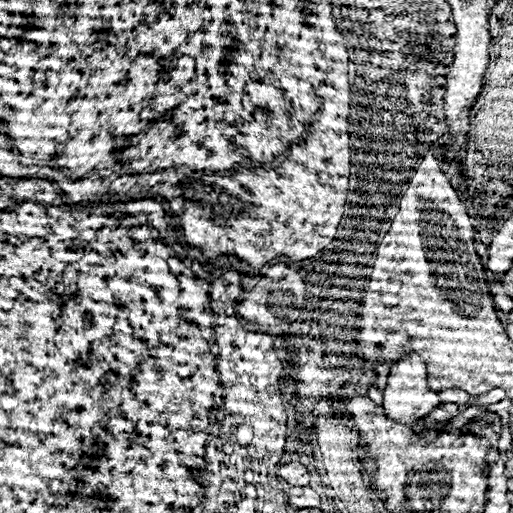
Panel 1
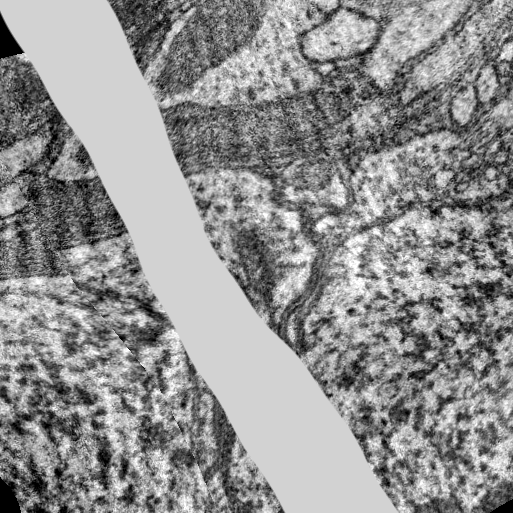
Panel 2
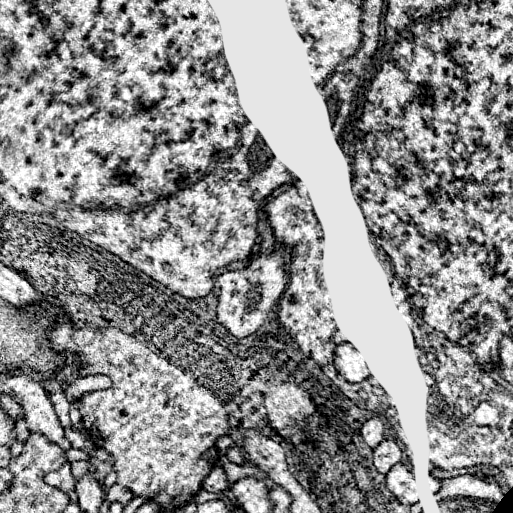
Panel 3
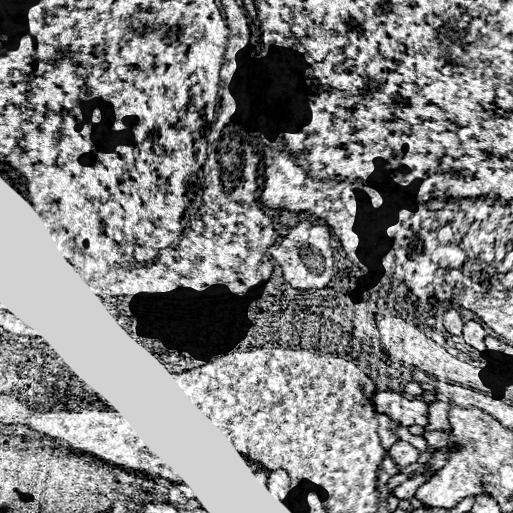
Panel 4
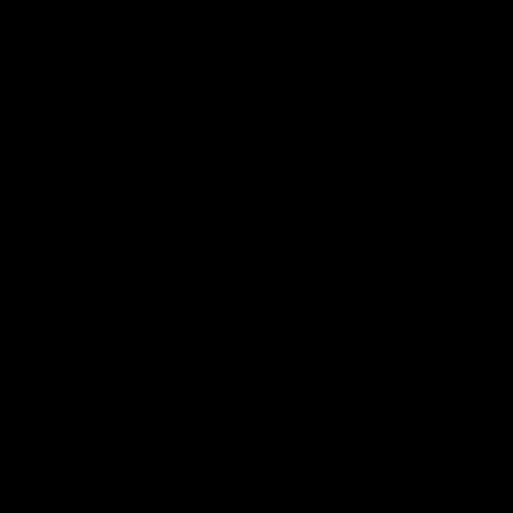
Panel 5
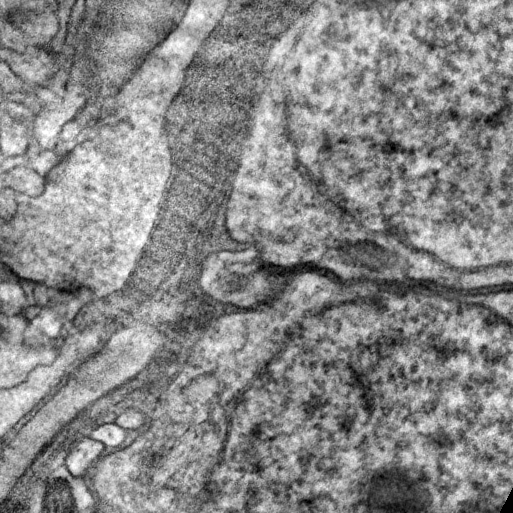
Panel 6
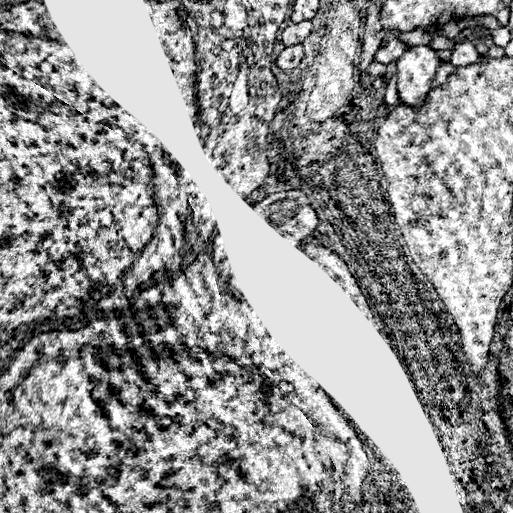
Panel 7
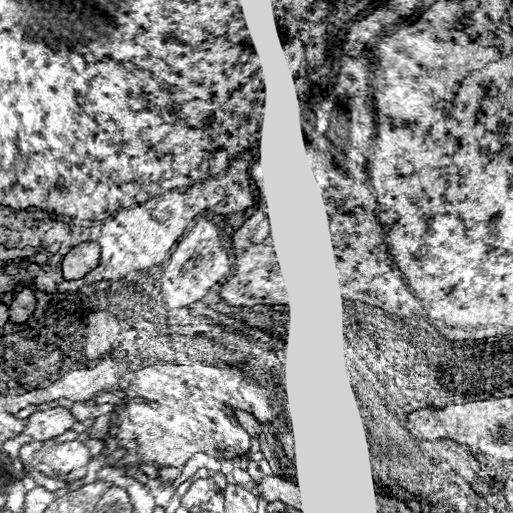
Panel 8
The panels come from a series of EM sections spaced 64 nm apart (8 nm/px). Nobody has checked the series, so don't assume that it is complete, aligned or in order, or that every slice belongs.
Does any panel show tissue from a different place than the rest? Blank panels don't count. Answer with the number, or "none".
none

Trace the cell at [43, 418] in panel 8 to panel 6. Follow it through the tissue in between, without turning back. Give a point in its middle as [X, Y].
[50, 319]

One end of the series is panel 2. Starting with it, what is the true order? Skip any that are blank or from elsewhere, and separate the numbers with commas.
2, 1, 7, 4, 6, 3, 8

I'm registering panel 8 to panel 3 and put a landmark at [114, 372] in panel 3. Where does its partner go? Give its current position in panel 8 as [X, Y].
[245, 406]

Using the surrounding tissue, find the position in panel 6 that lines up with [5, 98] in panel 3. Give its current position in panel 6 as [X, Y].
[368, 12]

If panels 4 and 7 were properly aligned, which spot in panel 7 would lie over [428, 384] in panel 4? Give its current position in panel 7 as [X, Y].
[371, 60]

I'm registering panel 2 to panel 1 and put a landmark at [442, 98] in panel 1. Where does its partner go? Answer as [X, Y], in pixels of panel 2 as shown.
[3, 216]

